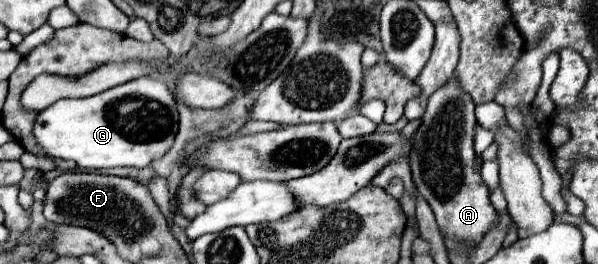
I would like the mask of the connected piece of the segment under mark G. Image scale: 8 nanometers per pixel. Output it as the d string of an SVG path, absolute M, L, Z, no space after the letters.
M142 76L126 84L104 90L88 98L62 98L50 104L38 114L34 134L42 150L52 158L64 158L76 162L84 170L116 168L116 166L136 166L144 168L152 160L162 158L174 144L178 134L178 110L176 100L168 86L152 76Z

